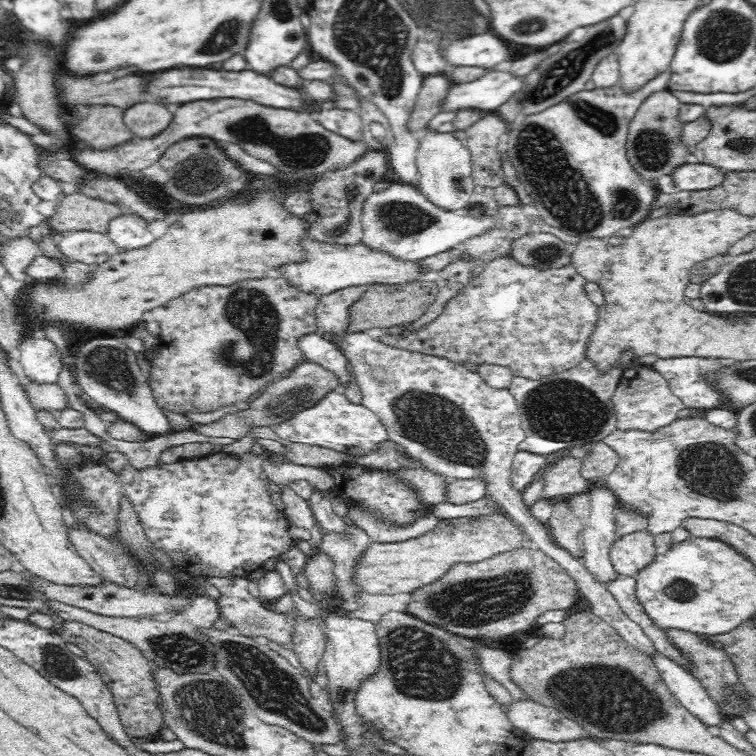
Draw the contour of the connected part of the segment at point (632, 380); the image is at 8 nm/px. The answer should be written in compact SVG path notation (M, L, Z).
M638 364L628 367L622 373L611 398L617 418L617 429L640 429L645 432L654 432L678 418L678 412L685 407L685 404L672 392L669 382L652 369L652 366Z

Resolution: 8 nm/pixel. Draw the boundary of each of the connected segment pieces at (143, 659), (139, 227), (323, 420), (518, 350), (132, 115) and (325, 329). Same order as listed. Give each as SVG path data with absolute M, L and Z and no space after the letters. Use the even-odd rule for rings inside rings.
M64 618L60 635L66 643L76 644L84 652L86 659L99 672L101 679L113 694L124 730L136 738L159 736L164 718L158 707L160 693L154 683L153 665L142 651L123 638L102 632L74 619Z
M138 215L117 216L110 221L107 235L125 251L148 246L155 241L148 223Z
M342 390L330 392L315 406L297 413L294 418L276 426L275 430L284 440L332 448L336 452L342 452L351 457L368 456L375 453L386 441L398 445L388 436L385 426L376 414L365 406L350 403Z
M500 257L487 263L484 263L484 270L480 274L472 276L470 282L460 290L456 296L453 296L444 306L443 313L428 324L424 324L420 330L412 330L408 333L392 334L382 333L380 341L388 346L398 347L412 352L419 352L426 355L436 355L437 357L447 358L459 365L464 365L466 362L472 364L483 365L498 365L508 366L512 370L512 375L515 377L524 377L529 379L541 379L551 374L558 374L560 371L565 371L580 364L585 359L587 345L589 344L592 330L596 328L596 321L599 315L599 306L593 303L588 298L584 286L586 279L576 272L572 264L564 267L556 267L548 270L540 270L538 267L521 265L514 257Z
M150 102L125 109L123 117L127 129L140 138L152 138L164 132L172 120L172 114L164 106Z
M367 285L349 286L319 296L315 308L315 317L318 330L323 332L324 339L332 341L347 333L346 328L350 324L349 308L362 298L367 291Z

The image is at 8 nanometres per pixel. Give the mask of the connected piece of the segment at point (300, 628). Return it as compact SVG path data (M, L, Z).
M304 616L296 620L298 624L294 636L294 652L298 654L302 666L316 678L316 666L318 662L322 662L327 644L324 620L308 620Z

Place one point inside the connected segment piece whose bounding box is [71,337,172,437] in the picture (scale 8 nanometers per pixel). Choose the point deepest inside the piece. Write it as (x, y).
(107, 374)

